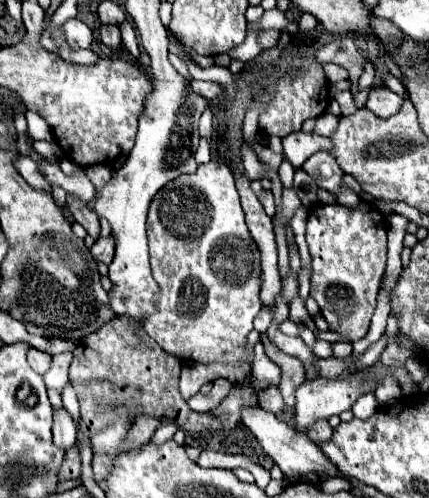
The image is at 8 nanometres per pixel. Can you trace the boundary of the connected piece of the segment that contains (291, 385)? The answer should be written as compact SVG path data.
M268 331L261 334L261 342L264 345L266 355L268 355L270 359L276 359L276 363L278 363L280 369L282 369L282 381L280 381L278 389L280 389L280 393L282 393L282 397L284 397L286 407L292 409L292 407L294 407L294 389L304 381L304 367L302 367L300 359L276 351L268 337Z

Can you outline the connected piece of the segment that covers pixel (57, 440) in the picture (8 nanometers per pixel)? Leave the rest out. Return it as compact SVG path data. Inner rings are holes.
M66 409L54 411L52 433L54 433L54 445L60 449L70 451L76 445L76 423L72 421Z

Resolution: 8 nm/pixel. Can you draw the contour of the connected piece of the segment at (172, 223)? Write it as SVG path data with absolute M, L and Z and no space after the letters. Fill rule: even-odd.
M210 161L200 165L196 173L176 177L156 193L148 213L150 265L160 285L158 313L144 321L144 331L168 353L182 355L186 361L200 363L238 363L246 357L246 335L260 311L260 253L252 241L234 175L226 163Z

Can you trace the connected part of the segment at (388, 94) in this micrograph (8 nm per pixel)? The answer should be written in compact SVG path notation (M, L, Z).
M376 87L372 93L370 93L370 97L368 97L368 101L366 101L366 107L374 113L374 115L378 115L378 117L382 117L382 119L388 119L388 117L392 117L392 115L396 115L400 109L402 109L402 103L404 103L404 99L402 97L398 97L396 93L392 93L388 87Z

